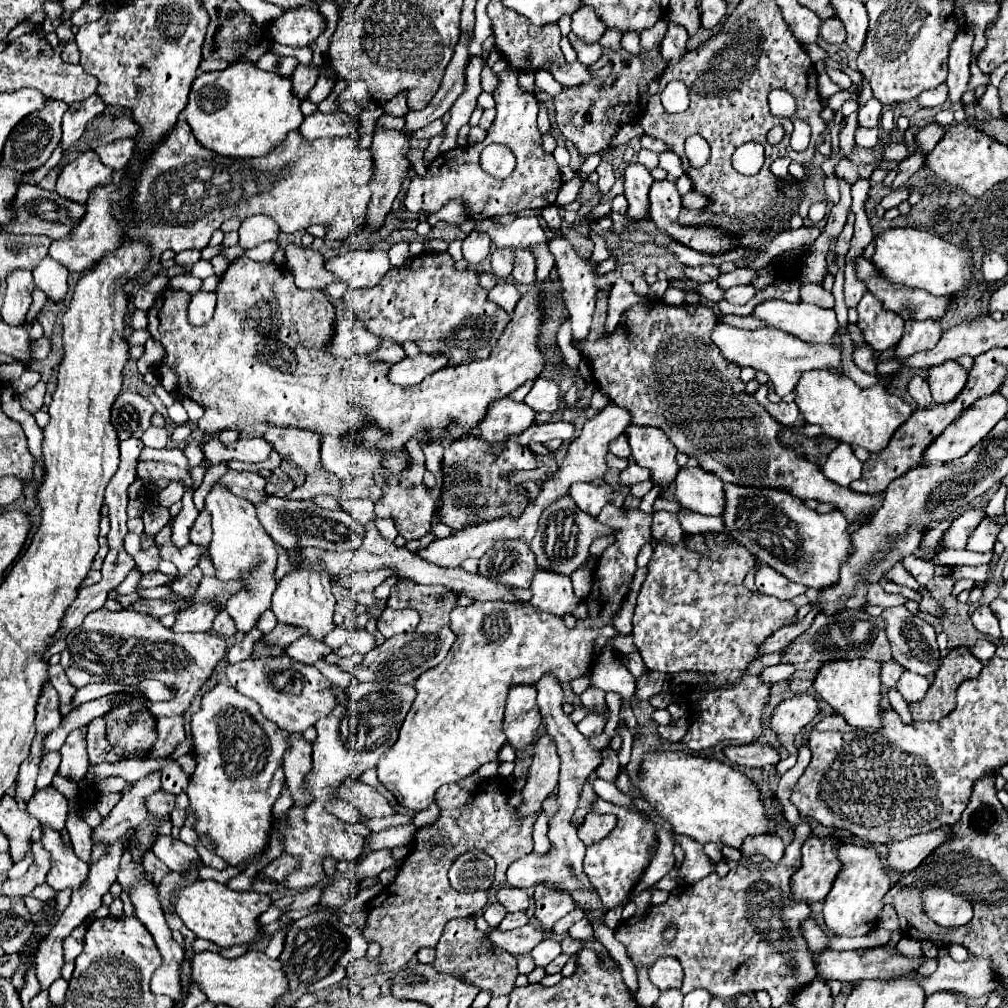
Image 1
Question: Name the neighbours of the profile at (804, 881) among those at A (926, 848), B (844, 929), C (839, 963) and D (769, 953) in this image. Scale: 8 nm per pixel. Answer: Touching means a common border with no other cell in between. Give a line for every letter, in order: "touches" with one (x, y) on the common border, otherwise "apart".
A: apart
B: touches (837, 873)
C: apart
D: touches (794, 872)

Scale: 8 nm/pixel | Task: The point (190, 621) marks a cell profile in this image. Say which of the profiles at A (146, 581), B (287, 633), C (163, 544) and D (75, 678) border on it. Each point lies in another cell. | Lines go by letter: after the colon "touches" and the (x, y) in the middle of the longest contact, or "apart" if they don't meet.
A: apart
B: apart
C: apart
D: touches (189, 631)

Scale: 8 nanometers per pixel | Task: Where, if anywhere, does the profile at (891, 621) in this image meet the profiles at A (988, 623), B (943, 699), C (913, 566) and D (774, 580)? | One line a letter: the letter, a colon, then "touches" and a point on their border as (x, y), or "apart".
A: apart
B: touches (937, 668)
C: apart
D: apart

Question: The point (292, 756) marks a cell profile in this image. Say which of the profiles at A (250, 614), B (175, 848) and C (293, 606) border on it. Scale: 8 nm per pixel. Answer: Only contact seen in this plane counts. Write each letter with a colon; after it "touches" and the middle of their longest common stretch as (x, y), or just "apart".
A: apart
B: apart
C: apart

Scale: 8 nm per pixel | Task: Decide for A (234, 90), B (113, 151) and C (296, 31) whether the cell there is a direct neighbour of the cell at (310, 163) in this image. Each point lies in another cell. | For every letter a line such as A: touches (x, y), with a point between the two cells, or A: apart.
A: touches (230, 156)
B: touches (122, 168)
C: apart

